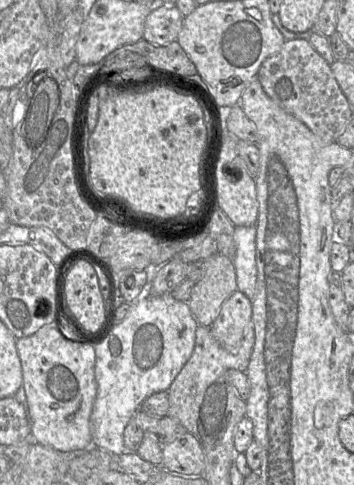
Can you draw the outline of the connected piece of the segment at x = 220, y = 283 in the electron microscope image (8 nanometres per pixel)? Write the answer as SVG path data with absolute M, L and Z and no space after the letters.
M216 254L203 263L203 276L194 285L189 308L198 326L210 327L224 302L238 290L233 258Z

